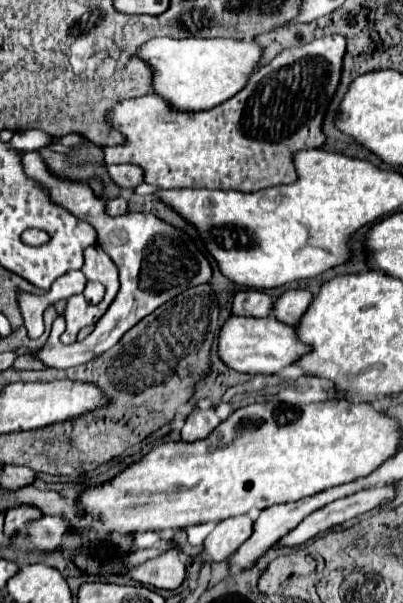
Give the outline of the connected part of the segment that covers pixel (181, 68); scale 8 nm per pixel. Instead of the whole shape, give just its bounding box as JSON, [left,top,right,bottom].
[136,38,260,112]

